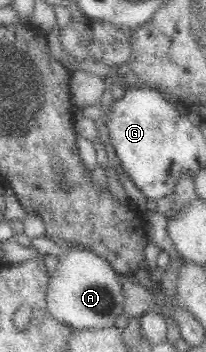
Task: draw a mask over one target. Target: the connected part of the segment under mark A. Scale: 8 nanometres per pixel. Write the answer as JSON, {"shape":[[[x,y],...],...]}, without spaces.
{"shape":[[[64,247],[61,257],[57,259],[58,264],[56,264],[54,271],[48,275],[46,291],[44,291],[48,313],[60,324],[66,324],[79,330],[114,325],[116,318],[123,315],[124,300],[122,299],[124,296],[122,296],[122,286],[116,278],[116,272],[109,262],[83,247]]]}

